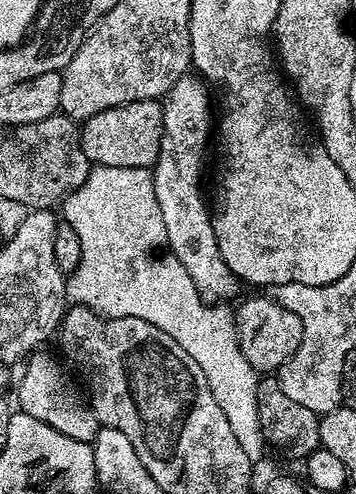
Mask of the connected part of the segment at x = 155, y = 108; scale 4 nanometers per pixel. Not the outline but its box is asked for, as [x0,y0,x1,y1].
[79,99,163,168]

